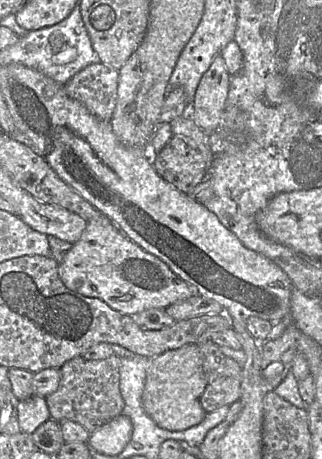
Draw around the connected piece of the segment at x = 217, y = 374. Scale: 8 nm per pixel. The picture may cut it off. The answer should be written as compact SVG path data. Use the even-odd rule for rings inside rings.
M210 341L197 343L203 358L203 370L207 385L200 397L203 409L213 412L240 399L242 368L225 356L219 347Z

